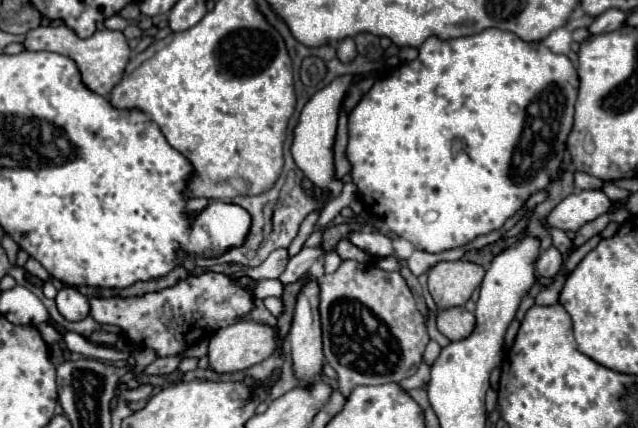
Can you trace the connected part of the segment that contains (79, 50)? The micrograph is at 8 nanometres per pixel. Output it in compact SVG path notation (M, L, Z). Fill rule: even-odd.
M41 25L37 29L31 29L25 35L23 45L25 45L25 49L47 49L53 53L67 55L69 59L73 59L77 63L83 85L103 97L107 97L111 93L111 89L119 83L123 69L129 61L129 53L131 53L127 39L123 37L121 31L105 29L105 31L95 31L95 35L91 35L89 39L77 39L77 35L65 25L57 25L57 27L55 25Z

